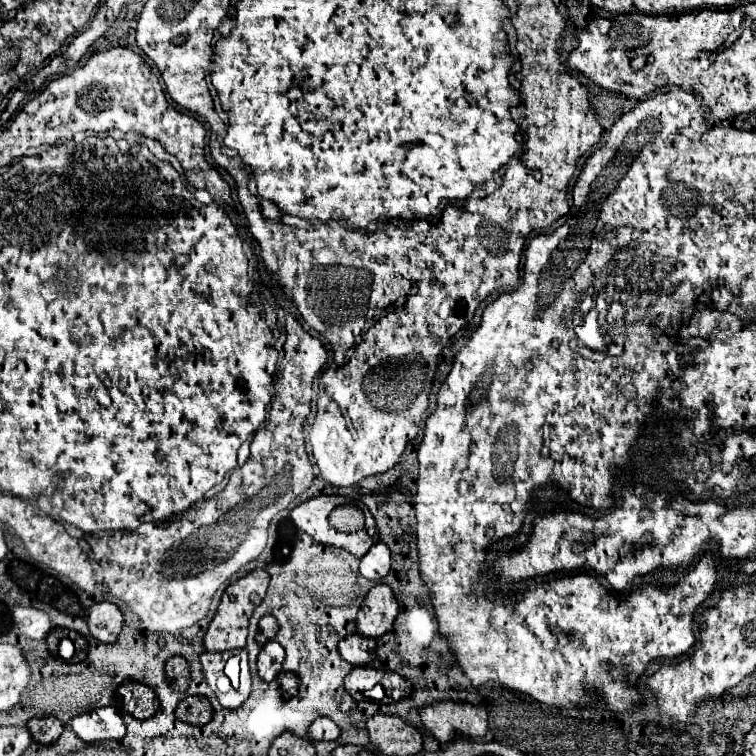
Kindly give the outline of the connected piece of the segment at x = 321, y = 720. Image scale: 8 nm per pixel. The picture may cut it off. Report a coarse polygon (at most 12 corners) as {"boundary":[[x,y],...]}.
{"boundary":[[318,717],[308,735],[314,741],[338,739],[340,729],[328,717]]}

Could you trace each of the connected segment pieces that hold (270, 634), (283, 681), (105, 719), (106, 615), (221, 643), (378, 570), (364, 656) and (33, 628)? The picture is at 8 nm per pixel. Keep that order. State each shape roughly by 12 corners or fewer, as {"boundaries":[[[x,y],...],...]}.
{"boundaries":[[[272,615],[260,619],[258,645],[274,639],[278,623]],[[282,671],[276,677],[284,699],[298,693],[294,673]],[[114,707],[68,719],[88,743],[124,737],[126,725]],[[114,603],[88,611],[90,635],[114,643],[124,617]],[[254,569],[226,587],[204,635],[210,653],[246,645],[248,621],[268,573]],[[374,543],[360,559],[360,575],[380,581],[390,569],[390,549]],[[358,633],[338,641],[342,659],[368,665],[376,639]],[[22,605],[10,607],[14,627],[30,639],[52,629],[46,613]]]}

